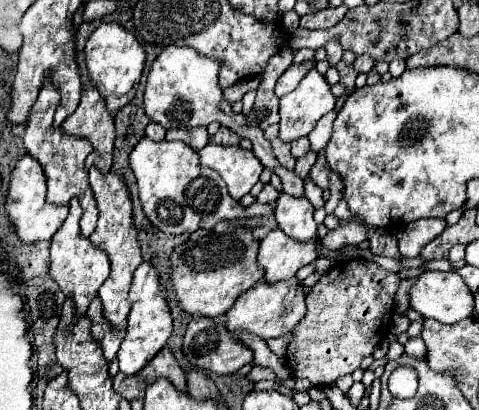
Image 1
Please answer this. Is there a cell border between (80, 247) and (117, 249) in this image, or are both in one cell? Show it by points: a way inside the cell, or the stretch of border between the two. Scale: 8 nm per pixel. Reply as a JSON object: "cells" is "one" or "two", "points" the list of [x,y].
{"cells":"two","points":[[90,238],[94,245],[101,247],[107,252],[110,260],[110,274],[104,281],[104,284],[98,289],[97,296]]}

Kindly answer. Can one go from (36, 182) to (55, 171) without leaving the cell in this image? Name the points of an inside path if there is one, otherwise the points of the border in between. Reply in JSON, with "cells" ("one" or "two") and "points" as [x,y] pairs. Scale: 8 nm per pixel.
{"cells":"two","points":[[27,152],[34,159],[37,159],[44,168],[47,179],[46,199],[48,203],[69,205]]}

